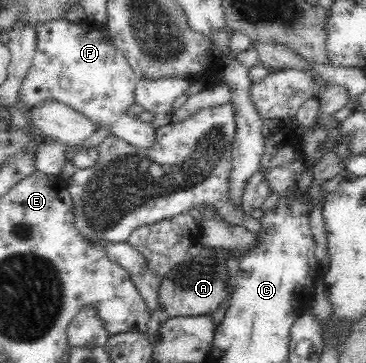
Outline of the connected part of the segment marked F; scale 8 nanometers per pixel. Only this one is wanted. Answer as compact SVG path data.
M63 18L35 26L35 53L23 80L20 100L28 110L54 100L135 148L154 146L156 129L128 111L135 104L138 82L132 67L105 31L99 30L99 26L94 30L88 28L88 24L72 23Z

